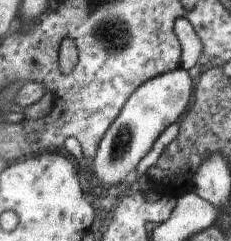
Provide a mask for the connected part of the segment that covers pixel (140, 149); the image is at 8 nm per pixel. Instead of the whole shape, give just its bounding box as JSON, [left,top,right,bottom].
[91,67,196,192]

